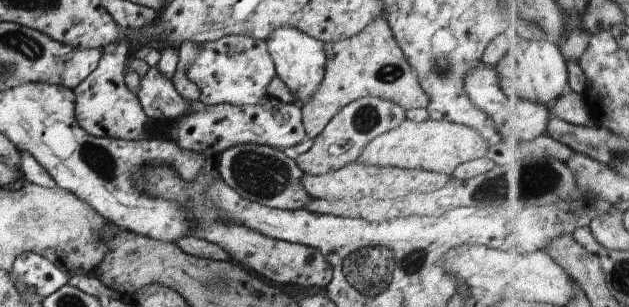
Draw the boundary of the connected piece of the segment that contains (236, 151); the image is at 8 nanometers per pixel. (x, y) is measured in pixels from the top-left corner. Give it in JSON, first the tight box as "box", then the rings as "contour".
{"box":[217,144,313,210],"contour":[[[248,144],[230,147],[221,153],[217,169],[226,186],[250,202],[280,210],[298,210],[306,208],[313,199],[300,183],[305,174],[295,161],[288,159],[283,151],[267,145]]]}

